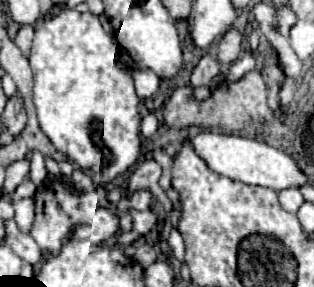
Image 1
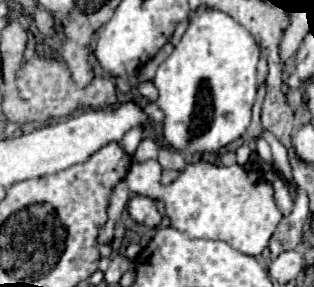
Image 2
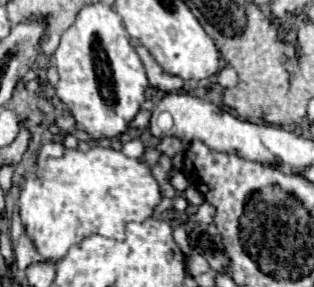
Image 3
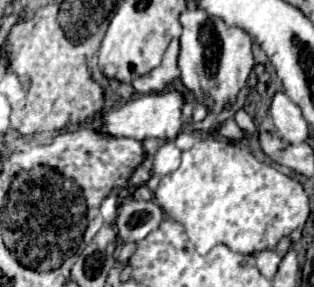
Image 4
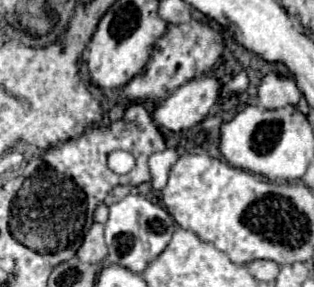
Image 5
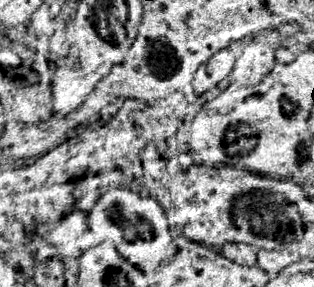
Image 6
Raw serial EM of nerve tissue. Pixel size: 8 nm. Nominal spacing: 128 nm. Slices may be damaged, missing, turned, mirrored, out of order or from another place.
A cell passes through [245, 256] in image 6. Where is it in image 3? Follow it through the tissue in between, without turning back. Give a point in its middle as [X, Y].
[41, 275]

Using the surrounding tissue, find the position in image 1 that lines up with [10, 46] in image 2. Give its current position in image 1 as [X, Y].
[275, 53]

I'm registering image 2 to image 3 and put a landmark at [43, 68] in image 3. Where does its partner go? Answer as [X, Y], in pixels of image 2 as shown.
[268, 71]

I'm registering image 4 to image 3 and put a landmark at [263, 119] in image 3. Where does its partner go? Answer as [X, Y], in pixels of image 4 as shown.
[48, 123]

